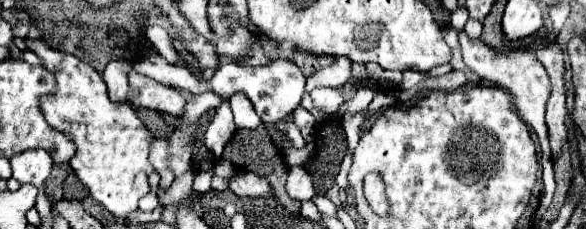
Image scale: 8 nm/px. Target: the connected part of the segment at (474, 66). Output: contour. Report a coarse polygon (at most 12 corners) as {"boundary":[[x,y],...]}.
{"boundary":[[458,31],[472,73],[512,95],[542,147],[542,213],[554,195],[544,121],[550,79],[528,51],[496,53]]}

